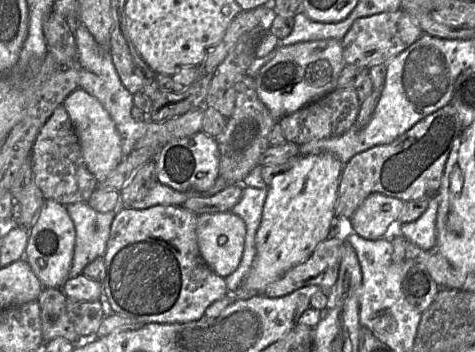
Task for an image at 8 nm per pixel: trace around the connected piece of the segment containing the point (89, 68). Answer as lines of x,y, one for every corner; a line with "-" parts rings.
79,26
75,30
75,38
78,50
76,64
85,71
81,74
79,88
83,88
93,95
102,104
114,121
121,136
123,159
133,150
135,143
142,138
147,130
150,121
135,121
131,116
133,107
133,94
122,84
111,60
110,52
100,47
87,28

